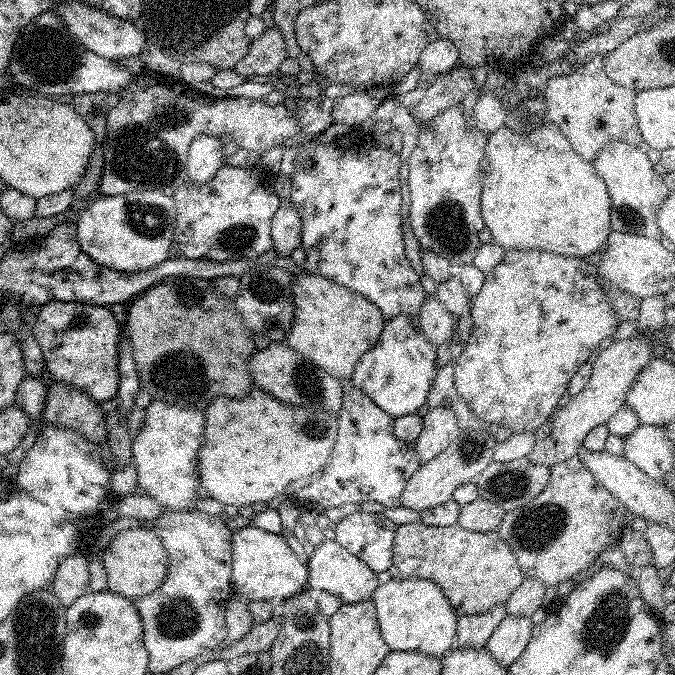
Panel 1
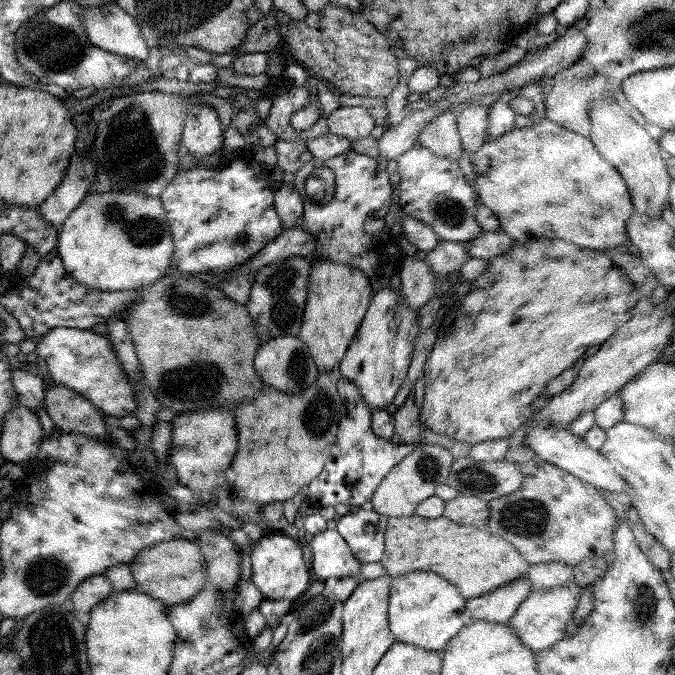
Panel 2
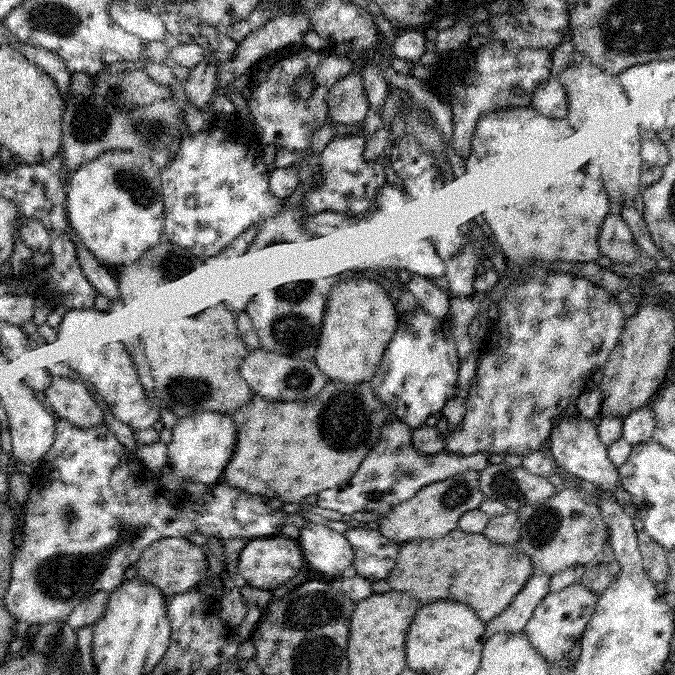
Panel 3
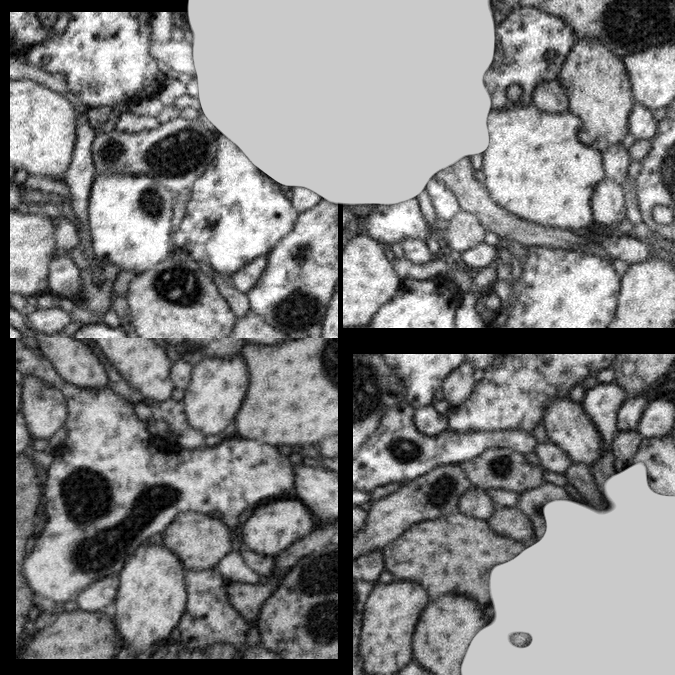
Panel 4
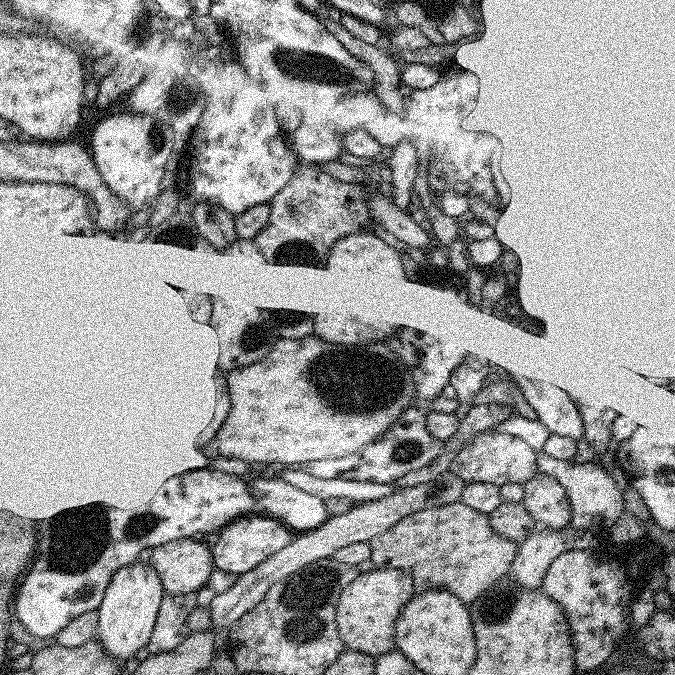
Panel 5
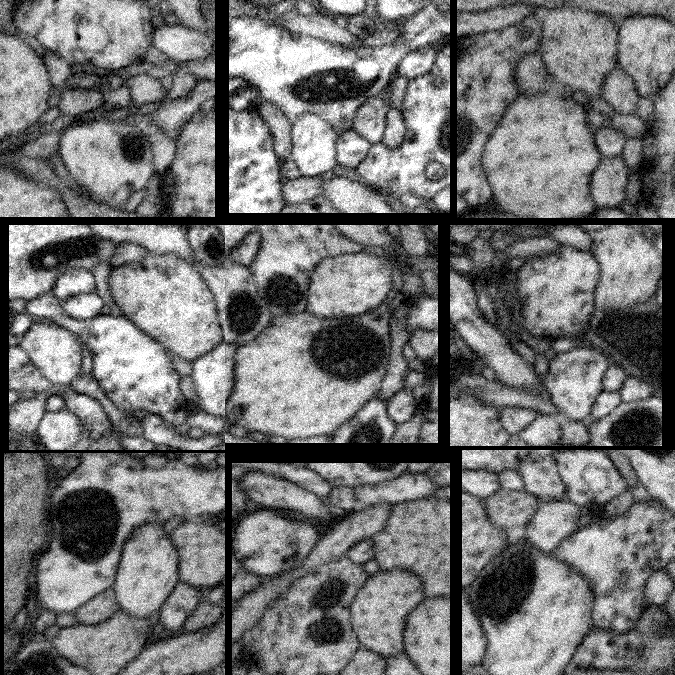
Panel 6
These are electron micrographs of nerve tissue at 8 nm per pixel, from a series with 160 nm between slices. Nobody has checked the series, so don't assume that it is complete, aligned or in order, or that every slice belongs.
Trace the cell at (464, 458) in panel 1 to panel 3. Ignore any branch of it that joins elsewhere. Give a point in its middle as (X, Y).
(438, 508)

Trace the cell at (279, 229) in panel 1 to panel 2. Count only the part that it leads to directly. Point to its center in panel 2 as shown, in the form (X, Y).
(290, 204)

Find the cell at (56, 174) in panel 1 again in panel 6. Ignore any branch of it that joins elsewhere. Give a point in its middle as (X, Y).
(4, 86)

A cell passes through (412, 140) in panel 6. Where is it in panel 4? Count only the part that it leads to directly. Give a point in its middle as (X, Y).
(516, 52)

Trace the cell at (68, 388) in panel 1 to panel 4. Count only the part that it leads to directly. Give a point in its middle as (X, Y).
(73, 360)

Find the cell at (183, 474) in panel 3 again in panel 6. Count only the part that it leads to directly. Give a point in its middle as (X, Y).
(224, 380)

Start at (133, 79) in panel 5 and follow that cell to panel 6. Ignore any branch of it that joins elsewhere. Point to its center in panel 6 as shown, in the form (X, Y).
(73, 102)

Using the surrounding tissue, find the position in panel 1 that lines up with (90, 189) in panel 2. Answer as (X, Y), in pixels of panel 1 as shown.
(105, 174)

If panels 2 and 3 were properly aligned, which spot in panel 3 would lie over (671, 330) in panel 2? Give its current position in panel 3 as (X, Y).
(669, 351)

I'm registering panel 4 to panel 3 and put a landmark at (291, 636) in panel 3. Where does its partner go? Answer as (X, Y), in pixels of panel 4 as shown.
(302, 609)

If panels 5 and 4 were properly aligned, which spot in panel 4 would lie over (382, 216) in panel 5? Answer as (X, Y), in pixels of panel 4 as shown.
(378, 226)

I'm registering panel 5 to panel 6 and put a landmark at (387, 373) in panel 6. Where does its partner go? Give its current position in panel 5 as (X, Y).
(424, 398)

